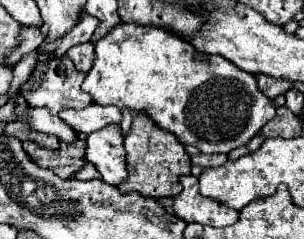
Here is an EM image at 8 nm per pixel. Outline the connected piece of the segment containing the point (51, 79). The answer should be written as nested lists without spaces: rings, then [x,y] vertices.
[[[68,57],[52,59],[42,75],[42,81],[34,85],[34,77],[22,83],[20,93],[26,97],[30,107],[46,107],[58,115],[64,109],[84,109],[92,105],[92,97],[80,89],[84,73],[76,73],[76,67]]]

